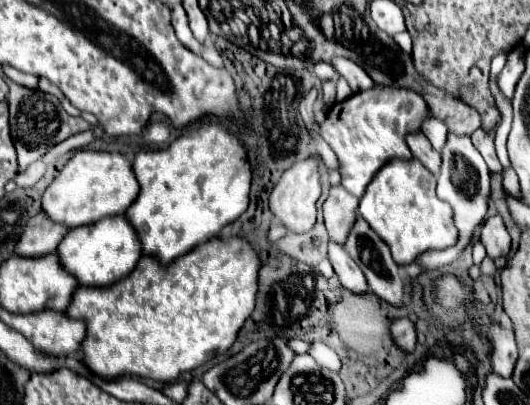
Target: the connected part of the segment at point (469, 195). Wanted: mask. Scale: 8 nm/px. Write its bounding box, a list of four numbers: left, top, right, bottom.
[416,134,490,270]

